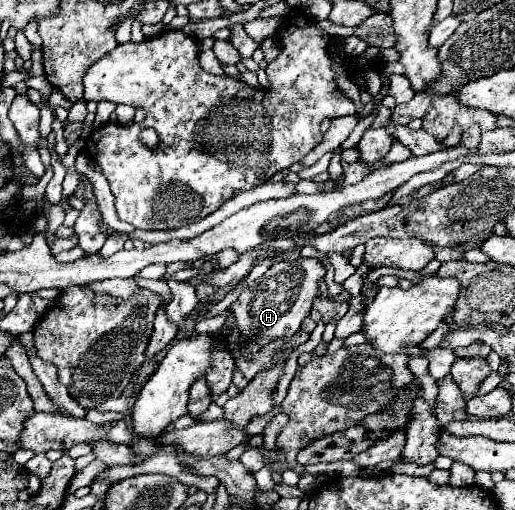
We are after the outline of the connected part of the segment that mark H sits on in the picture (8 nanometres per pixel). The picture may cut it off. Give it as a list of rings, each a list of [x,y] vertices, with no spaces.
[[[300,259],[300,261],[280,261],[274,263],[260,279],[252,281],[240,297],[224,311],[236,317],[238,329],[246,339],[242,345],[242,359],[250,359],[264,345],[280,337],[292,337],[300,331],[302,321],[308,317],[314,297],[318,295],[318,279],[322,279],[326,267],[318,259]]]

